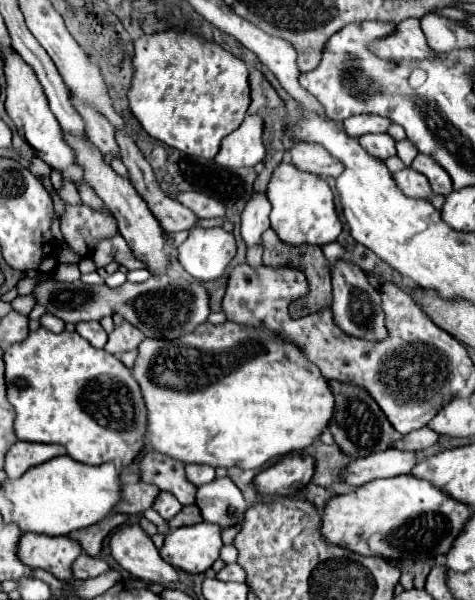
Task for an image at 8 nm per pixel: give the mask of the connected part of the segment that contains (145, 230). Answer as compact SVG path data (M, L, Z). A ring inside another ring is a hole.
M63 132L63 140L67 140L67 144L71 144L71 148L75 148L75 162L83 168L83 176L85 176L87 184L95 190L95 194L105 202L107 210L115 216L115 220L119 224L119 232L125 238L125 242L129 244L129 248L133 250L135 258L143 260L153 274L165 274L167 266L169 266L169 262L167 262L169 254L163 248L165 246L163 230L161 230L159 222L155 220L155 216L151 214L151 210L147 208L147 202L135 192L129 178L117 176L115 170L107 164L107 160L99 152L99 148L91 146L89 140L75 140L75 136L67 136L67 132Z

